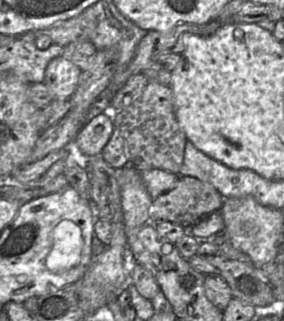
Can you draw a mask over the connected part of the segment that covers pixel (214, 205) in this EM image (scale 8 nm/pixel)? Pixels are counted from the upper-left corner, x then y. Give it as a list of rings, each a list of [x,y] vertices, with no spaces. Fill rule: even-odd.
[[[180,176],[172,189],[153,199],[150,222],[169,221],[188,228],[207,213],[220,210],[224,197],[211,184]]]

